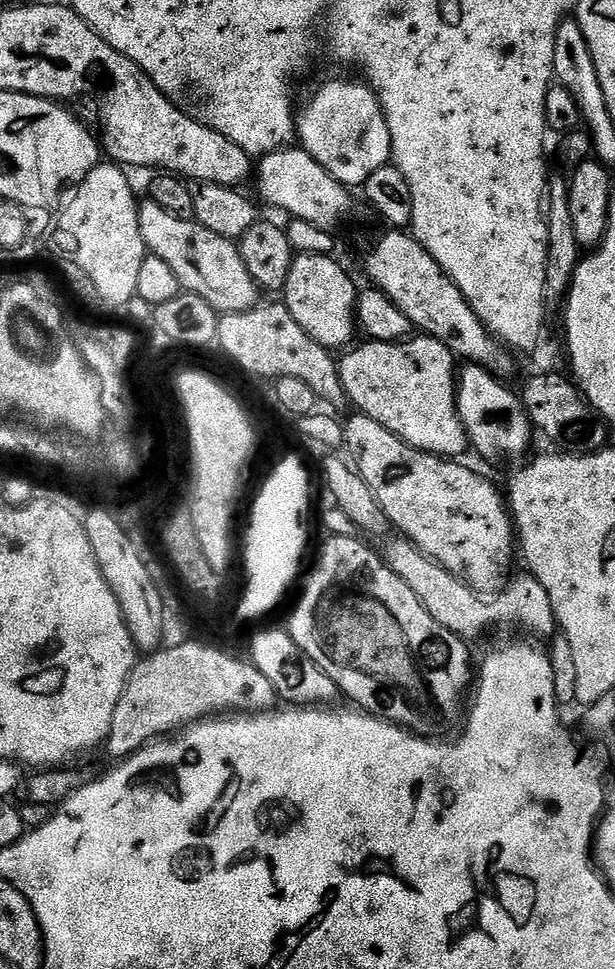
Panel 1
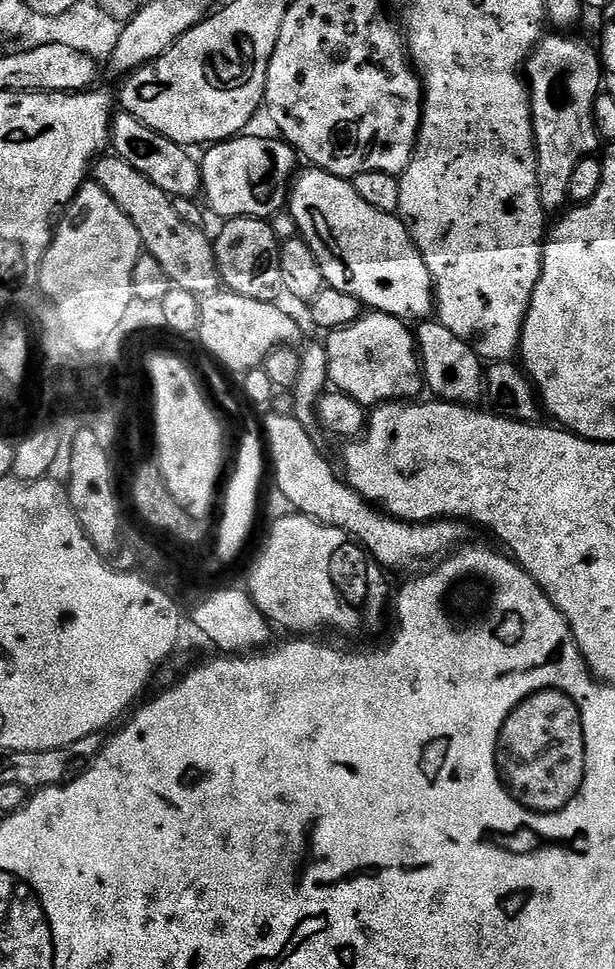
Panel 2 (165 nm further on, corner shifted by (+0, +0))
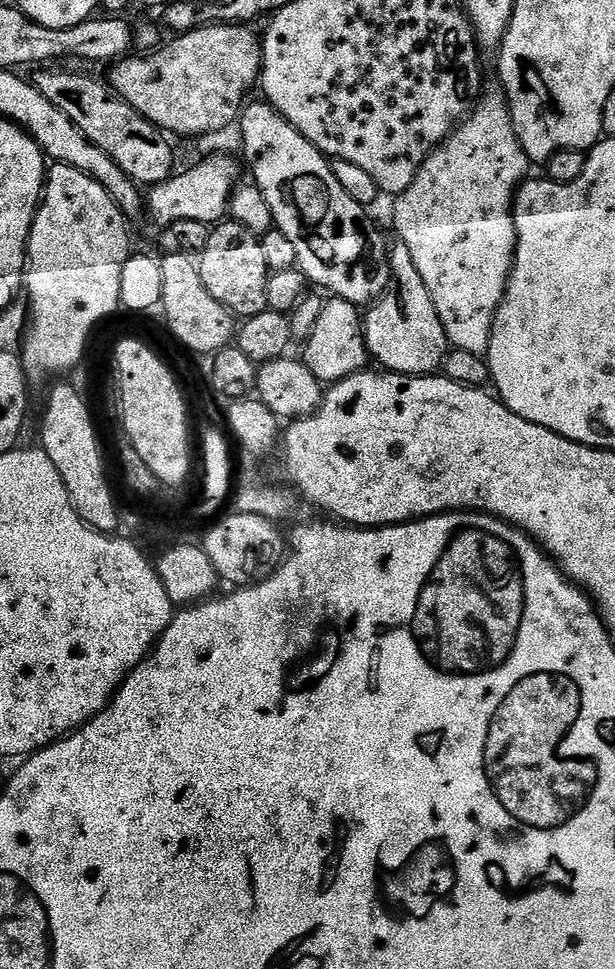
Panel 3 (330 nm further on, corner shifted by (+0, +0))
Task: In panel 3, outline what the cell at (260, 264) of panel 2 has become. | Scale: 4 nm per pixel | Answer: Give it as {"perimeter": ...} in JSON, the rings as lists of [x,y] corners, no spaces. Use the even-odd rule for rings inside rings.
{"perimeter":[[[221,222],[209,231],[206,250],[199,253],[198,267],[202,286],[236,318],[257,316],[269,311],[266,302],[266,286],[269,271],[266,253],[262,250],[262,239],[246,226],[235,222]]]}

